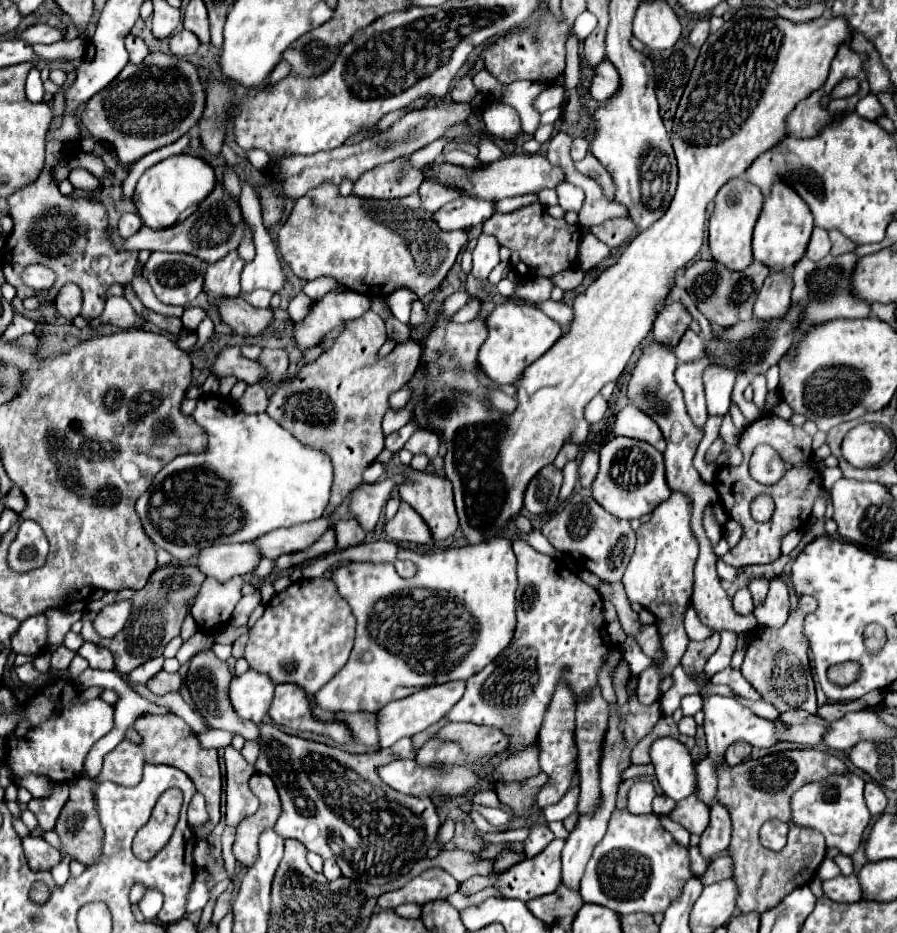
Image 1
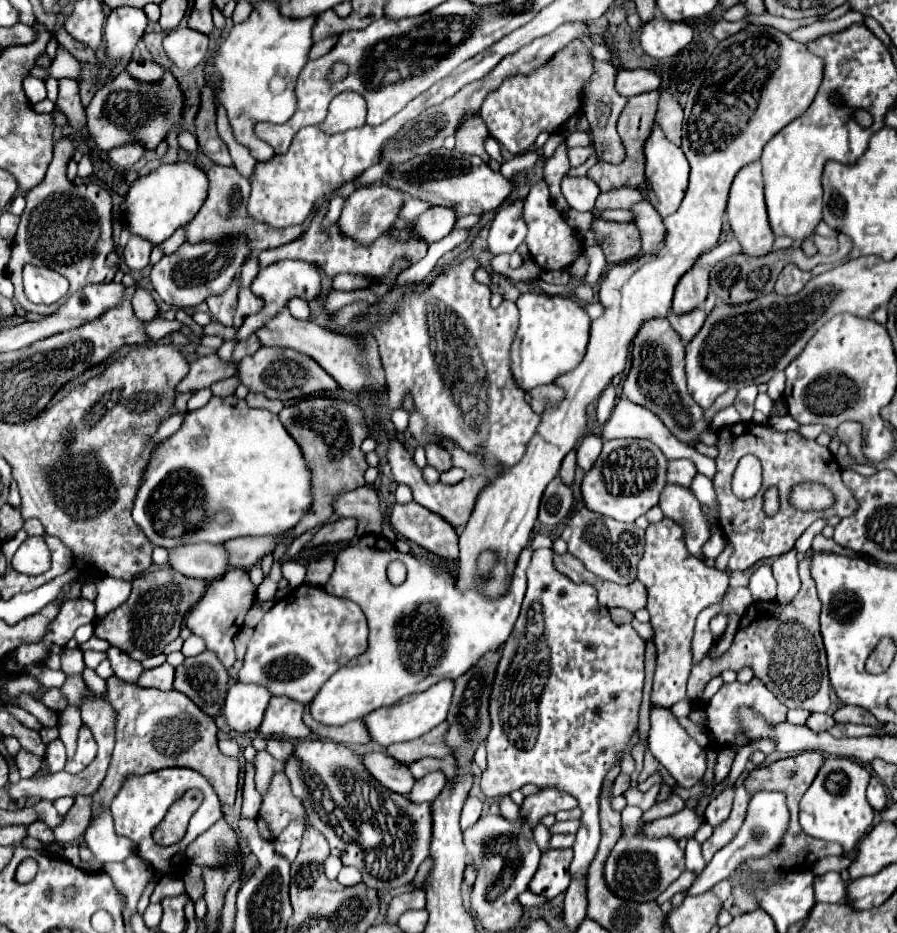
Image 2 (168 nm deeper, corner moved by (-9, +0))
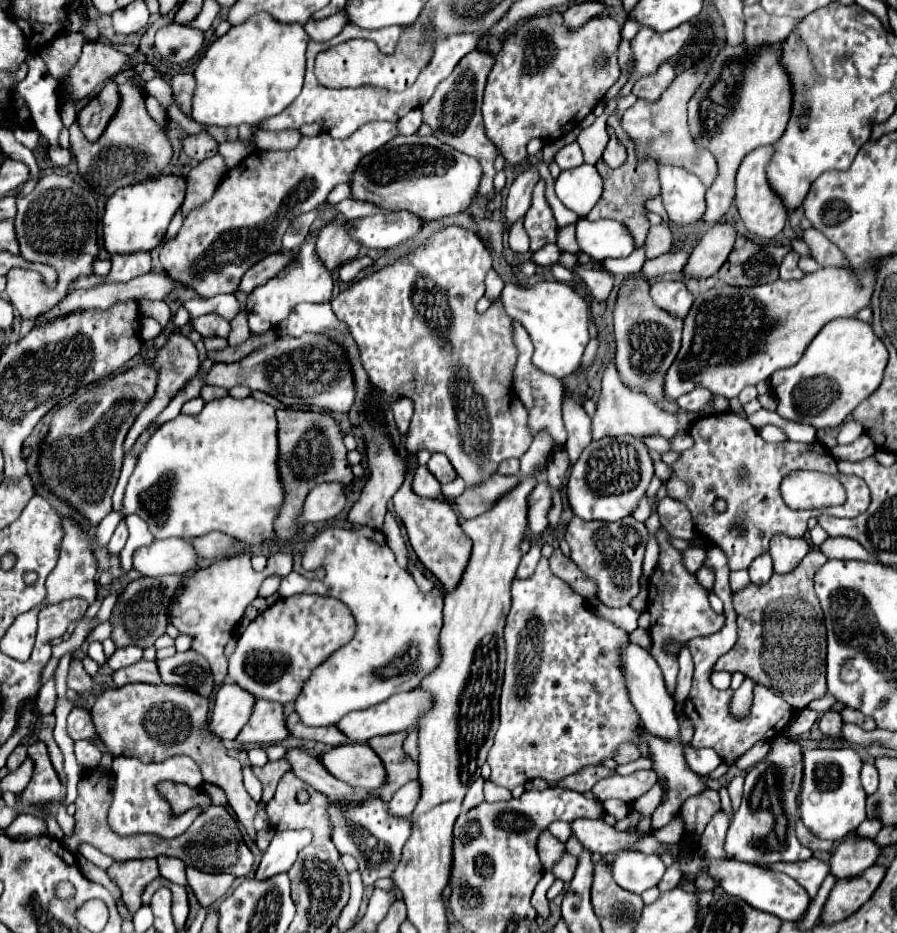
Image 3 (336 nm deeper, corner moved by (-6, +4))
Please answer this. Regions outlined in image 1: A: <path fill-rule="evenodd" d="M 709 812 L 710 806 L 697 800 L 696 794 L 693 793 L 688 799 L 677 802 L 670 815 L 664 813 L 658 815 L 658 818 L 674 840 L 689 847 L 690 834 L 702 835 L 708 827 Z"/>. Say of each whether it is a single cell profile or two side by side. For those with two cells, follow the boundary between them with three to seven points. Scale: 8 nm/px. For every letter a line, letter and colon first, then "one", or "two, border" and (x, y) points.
A: two, border (668, 815), (681, 823), (690, 833)

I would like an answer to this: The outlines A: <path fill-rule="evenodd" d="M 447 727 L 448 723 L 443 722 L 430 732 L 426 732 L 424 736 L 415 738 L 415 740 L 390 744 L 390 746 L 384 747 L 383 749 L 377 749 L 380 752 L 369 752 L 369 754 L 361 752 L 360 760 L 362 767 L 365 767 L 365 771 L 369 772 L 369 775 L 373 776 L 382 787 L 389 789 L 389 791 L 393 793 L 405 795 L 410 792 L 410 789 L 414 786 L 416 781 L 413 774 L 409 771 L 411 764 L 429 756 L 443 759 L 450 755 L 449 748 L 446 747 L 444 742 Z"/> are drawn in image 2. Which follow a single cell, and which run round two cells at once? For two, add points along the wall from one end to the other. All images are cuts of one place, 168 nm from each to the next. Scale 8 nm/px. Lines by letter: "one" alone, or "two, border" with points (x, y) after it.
A: two, border (381, 749), (399, 763), (408, 767)

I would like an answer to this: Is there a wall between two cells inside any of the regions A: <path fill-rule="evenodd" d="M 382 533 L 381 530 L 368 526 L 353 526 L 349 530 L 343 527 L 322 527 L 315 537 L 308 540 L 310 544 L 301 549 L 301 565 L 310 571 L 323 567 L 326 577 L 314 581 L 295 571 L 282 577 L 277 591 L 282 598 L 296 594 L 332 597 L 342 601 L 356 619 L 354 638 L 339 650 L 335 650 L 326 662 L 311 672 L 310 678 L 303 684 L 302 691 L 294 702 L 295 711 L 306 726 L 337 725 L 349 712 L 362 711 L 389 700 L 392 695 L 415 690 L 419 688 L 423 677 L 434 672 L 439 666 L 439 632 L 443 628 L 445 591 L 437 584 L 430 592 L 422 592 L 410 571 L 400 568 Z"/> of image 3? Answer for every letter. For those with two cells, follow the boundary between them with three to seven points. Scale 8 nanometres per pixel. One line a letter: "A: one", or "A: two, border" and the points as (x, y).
A: one

